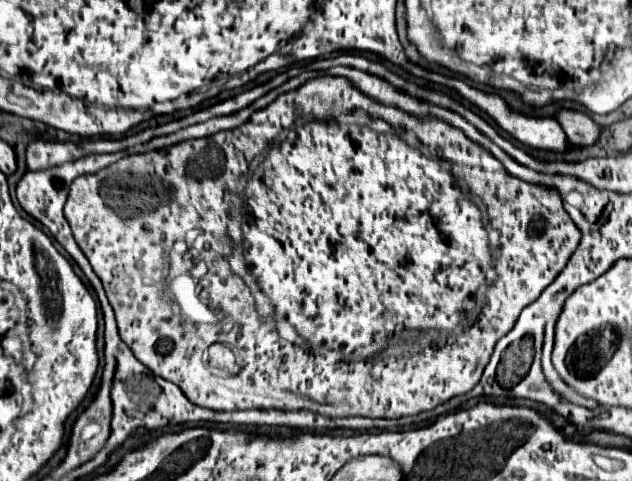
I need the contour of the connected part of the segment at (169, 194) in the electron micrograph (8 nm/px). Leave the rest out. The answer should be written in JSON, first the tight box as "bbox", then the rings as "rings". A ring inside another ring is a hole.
{"bbox":[65,76,581,418],"rings":[[[319,76],[319,78],[311,78],[311,80],[307,80],[307,82],[305,82],[305,84],[303,84],[303,86],[299,86],[299,88],[297,88],[297,90],[291,90],[291,92],[285,92],[285,94],[279,94],[279,96],[277,96],[277,98],[275,98],[275,100],[273,100],[273,102],[271,102],[271,104],[269,104],[269,106],[267,106],[267,108],[263,108],[263,110],[257,110],[257,112],[253,112],[253,114],[251,114],[251,118],[249,118],[249,120],[247,120],[247,122],[245,122],[245,124],[241,124],[241,126],[239,126],[239,128],[233,128],[233,130],[223,130],[223,132],[217,132],[217,134],[213,134],[213,136],[207,136],[207,138],[195,138],[195,140],[183,140],[183,142],[177,142],[177,144],[171,144],[171,146],[167,146],[167,148],[161,148],[161,150],[151,150],[151,152],[145,152],[145,154],[131,154],[131,156],[125,156],[125,158],[121,158],[121,162],[115,162],[115,164],[111,164],[111,166],[107,166],[107,168],[103,168],[103,170],[99,170],[99,172],[97,172],[97,174],[87,174],[87,176],[79,176],[79,178],[75,178],[75,180],[73,180],[73,184],[71,184],[71,192],[69,192],[69,198],[67,198],[67,202],[65,202],[65,218],[67,218],[67,222],[69,222],[69,226],[71,226],[71,228],[73,228],[73,236],[75,236],[75,240],[77,240],[77,244],[79,244],[79,248],[81,248],[81,250],[83,250],[83,254],[85,254],[85,256],[87,256],[87,260],[89,260],[89,262],[91,262],[91,266],[93,266],[93,270],[95,270],[95,274],[97,274],[97,276],[99,276],[99,278],[101,278],[101,282],[103,282],[103,286],[105,286],[105,292],[107,292],[107,298],[109,298],[109,302],[111,302],[111,306],[113,306],[113,310],[115,310],[115,318],[117,318],[117,326],[119,326],[119,334],[121,334],[121,340],[123,340],[123,342],[125,342],[125,344],[127,344],[127,346],[129,346],[129,348],[131,348],[131,352],[133,352],[133,354],[135,354],[135,358],[139,358],[139,360],[141,360],[141,362],[143,362],[143,364],[145,364],[145,366],[147,366],[147,368],[149,368],[149,370],[151,370],[151,372],[153,372],[153,374],[157,374],[157,376],[161,376],[161,378],[165,378],[165,380],[169,380],[169,382],[173,382],[173,384],[177,384],[177,386],[179,386],[179,388],[181,388],[181,390],[183,390],[183,394],[185,394],[185,396],[187,396],[187,398],[189,398],[189,400],[191,400],[191,402],[193,402],[193,404],[199,404],[199,406],[203,406],[203,408],[211,408],[211,410],[219,410],[219,412],[233,412],[233,410],[311,410],[311,412],[315,412],[315,414],[321,414],[321,416],[329,416],[329,418],[349,418],[349,416],[367,416],[367,418],[403,418],[403,416],[415,416],[415,414],[421,414],[421,412],[427,412],[427,410],[433,410],[433,408],[437,408],[437,406],[439,406],[439,404],[445,404],[445,402],[449,402],[449,400],[451,400],[451,398],[455,398],[455,396],[463,396],[463,394],[467,394],[467,392],[469,392],[469,390],[473,390],[473,388],[475,388],[475,386],[477,386],[477,384],[479,384],[479,380],[481,380],[481,374],[483,374],[483,370],[485,370],[485,366],[487,366],[487,364],[489,364],[489,358],[491,358],[491,354],[493,354],[493,350],[492,350],[492,344],[493,344],[493,348],[495,348],[495,344],[497,344],[497,340],[499,340],[499,338],[503,338],[503,336],[505,336],[505,334],[507,334],[507,332],[511,332],[511,330],[513,330],[513,326],[515,326],[515,322],[517,322],[517,318],[519,318],[519,314],[521,314],[521,310],[523,310],[523,308],[525,308],[525,306],[529,306],[529,304],[531,304],[531,302],[535,302],[535,300],[537,300],[537,298],[539,298],[539,294],[541,294],[541,292],[543,292],[543,290],[545,290],[545,288],[547,288],[547,286],[549,286],[549,284],[551,284],[551,282],[553,282],[553,280],[555,280],[555,278],[557,278],[557,276],[559,276],[559,272],[561,272],[561,270],[563,270],[563,268],[565,268],[565,266],[567,266],[567,262],[569,262],[569,258],[571,258],[571,254],[573,254],[573,252],[575,252],[575,248],[577,248],[577,244],[579,244],[579,242],[581,242],[581,230],[579,230],[579,228],[577,228],[577,224],[575,224],[575,222],[573,222],[573,220],[571,220],[571,216],[569,216],[569,214],[567,214],[567,212],[565,212],[565,208],[563,208],[563,198],[561,198],[561,194],[559,194],[559,190],[557,190],[557,188],[553,188],[553,186],[541,186],[541,184],[529,184],[529,182],[525,182],[525,180],[521,180],[521,178],[513,178],[513,176],[511,176],[511,174],[509,174],[509,172],[507,172],[507,170],[505,170],[505,166],[503,166],[503,164],[501,164],[501,162],[499,162],[499,160],[497,160],[497,158],[495,158],[495,156],[493,156],[493,154],[491,154],[491,152],[489,152],[489,150],[485,150],[485,148],[483,148],[483,146],[481,146],[481,144],[477,144],[477,142],[473,142],[473,140],[469,140],[469,138],[467,138],[467,136],[465,136],[465,134],[463,134],[463,132],[461,132],[461,130],[459,130],[459,128],[455,128],[455,126],[451,126],[451,124],[447,124],[447,122],[443,122],[443,120],[439,120],[439,118],[435,118],[435,116],[431,116],[431,114],[427,114],[427,116],[423,116],[423,118],[421,118],[421,116],[415,116],[415,118],[413,118],[413,116],[411,116],[411,114],[407,114],[407,112],[403,112],[403,110],[397,110],[397,108],[395,108],[395,106],[387,106],[387,104],[381,104],[381,102],[379,102],[379,100],[375,100],[375,98],[369,98],[369,94],[365,94],[365,92],[361,92],[361,90],[359,90],[359,88],[357,88],[357,86],[353,86],[353,82],[351,82],[351,80],[349,80],[349,78],[337,78],[337,76]],[[353,108],[363,108],[363,110],[367,110],[367,112],[369,112],[369,114],[373,114],[373,116],[377,116],[377,118],[383,118],[383,120],[387,120],[387,122],[389,122],[389,124],[393,124],[393,126],[397,126],[397,128],[399,128],[399,126],[401,126],[401,128],[409,128],[409,130],[413,130],[413,132],[415,132],[415,134],[417,134],[417,136],[419,136],[419,140],[421,140],[421,142],[423,142],[423,144],[427,144],[427,146],[429,146],[429,148],[431,148],[431,154],[437,154],[437,156],[439,156],[439,158],[437,158],[437,156],[425,156],[425,154],[423,154],[423,152],[421,152],[421,150],[419,150],[419,148],[413,148],[413,146],[409,146],[409,144],[407,144],[407,142],[405,142],[405,140],[403,140],[403,138],[401,138],[401,136],[399,136],[399,134],[393,134],[393,136],[385,136],[385,134],[379,134],[379,132],[375,132],[375,130],[371,130],[371,128],[369,128],[369,126],[365,126],[365,124],[343,124],[343,122],[337,122],[337,120],[329,120],[329,122],[321,122],[321,120],[311,120],[311,122],[301,122],[301,124],[295,124],[295,128],[291,128],[291,130],[289,130],[289,132],[287,132],[287,138],[285,138],[285,140],[283,140],[283,142],[281,142],[281,144],[275,144],[275,146],[273,146],[273,148],[269,148],[269,142],[273,142],[273,138],[277,138],[277,134],[279,134],[279,132],[281,132],[281,126],[285,126],[285,128],[289,128],[289,126],[291,126],[291,124],[293,124],[293,122],[295,122],[295,116],[301,116],[301,114],[303,114],[303,116],[305,116],[305,118],[335,118],[335,116],[339,116],[339,114],[343,114],[343,112],[347,112],[347,110],[353,110]],[[267,148],[269,148],[269,152],[267,152],[267,158],[265,158],[265,160],[263,160],[263,162],[259,162],[259,166],[257,166],[257,168],[255,168],[255,170],[253,170],[253,174],[251,174],[251,178],[249,178],[249,180],[247,180],[247,179],[248,179],[248,175],[249,175],[249,170],[248,170],[248,169],[249,169],[249,166],[250,166],[250,162],[251,162],[251,160],[253,160],[253,158],[255,158],[255,156],[258,156],[258,155],[259,155],[259,154],[260,154],[260,153],[262,153],[262,152],[264,152],[264,151],[265,151],[265,150],[266,150],[266,149],[267,149]],[[225,172],[231,172],[231,174],[233,174],[233,178],[237,178],[237,176],[239,176],[239,177],[238,177],[238,178],[237,178],[237,179],[236,179],[236,180],[232,180],[232,181],[230,181],[230,182],[229,182],[229,184],[228,184],[228,186],[227,186],[227,190],[226,190],[226,192],[225,192],[225,187],[224,187],[224,185],[225,185],[225,184],[224,184],[224,182],[225,182],[225,180],[223,180],[223,179],[222,179],[222,177],[221,177],[221,176],[223,176],[223,174],[225,174]],[[455,174],[457,174],[457,178],[461,178],[461,182],[465,182],[465,186],[467,186],[467,188],[469,188],[469,190],[471,190],[471,192],[473,192],[473,194],[479,194],[479,196],[481,196],[481,200],[483,200],[483,202],[485,202],[485,206],[487,206],[487,212],[489,212],[489,220],[491,220],[491,226],[493,226],[493,228],[497,228],[497,230],[499,230],[499,232],[501,232],[501,248],[499,248],[499,250],[497,250],[497,256],[495,256],[495,258],[497,258],[497,266],[495,266],[495,268],[497,268],[497,278],[495,278],[495,282],[493,282],[493,286],[491,286],[491,290],[489,290],[489,306],[487,306],[487,308],[485,308],[485,310],[483,310],[483,314],[481,314],[481,316],[479,316],[479,320],[477,320],[477,324],[475,324],[475,326],[477,326],[477,328],[469,328],[469,330],[465,330],[465,332],[461,332],[461,334],[457,334],[457,336],[451,336],[451,338],[449,338],[449,344],[447,344],[447,346],[445,346],[445,348],[441,348],[441,350],[425,350],[425,352],[423,352],[423,354],[421,354],[421,352],[403,352],[403,356],[399,356],[399,354],[397,354],[397,356],[395,356],[395,354],[393,354],[393,350],[391,350],[391,352],[389,352],[389,354],[387,354],[387,346],[391,346],[391,344],[393,344],[393,346],[395,346],[395,344],[399,344],[399,342],[405,342],[405,344],[417,344],[417,346],[419,346],[419,342],[417,342],[417,332],[425,332],[425,330],[433,330],[433,332],[435,332],[435,334],[443,334],[443,336],[449,336],[449,334],[451,334],[451,332],[455,332],[455,330],[463,330],[463,328],[465,328],[465,326],[467,326],[467,312],[469,312],[469,310],[473,310],[473,308],[475,308],[475,304],[477,304],[477,302],[475,302],[475,298],[473,298],[473,296],[475,296],[475,292],[477,292],[477,290],[479,290],[479,288],[481,288],[481,286],[483,286],[483,284],[485,284],[485,282],[487,282],[487,280],[485,280],[485,272],[487,272],[487,270],[491,270],[491,268],[493,268],[493,252],[491,252],[491,246],[489,246],[489,236],[487,236],[487,228],[485,228],[485,224],[483,224],[483,212],[481,212],[481,210],[479,210],[479,204],[477,204],[477,202],[475,202],[475,200],[473,200],[473,198],[471,198],[471,196],[469,196],[469,192],[465,192],[465,190],[461,190],[461,186],[459,186],[459,182],[457,182],[457,178],[455,178]],[[229,236],[230,236],[230,237],[231,237],[231,238],[232,238],[232,239],[233,239],[233,240],[235,240],[235,241],[236,241],[236,242],[237,242],[237,243],[241,243],[241,242],[242,242],[242,241],[243,241],[243,258],[245,258],[245,268],[247,268],[247,276],[245,276],[245,278],[243,278],[243,280],[244,280],[244,282],[245,282],[245,283],[246,283],[246,284],[245,284],[245,283],[244,283],[244,282],[243,282],[243,281],[242,281],[242,280],[241,280],[241,277],[240,277],[240,276],[237,276],[237,275],[236,275],[236,274],[233,274],[233,273],[232,273],[232,272],[231,272],[231,269],[230,269],[230,265],[229,265],[229,262],[228,262],[228,260],[227,260],[227,259],[226,259],[226,258],[225,258],[225,256],[224,256],[224,253],[231,253],[231,252],[232,252],[232,251],[233,251],[233,247],[232,247],[232,245],[230,245],[230,244],[232,244],[232,240],[231,240],[231,238],[230,238],[230,237],[229,237]],[[186,237],[188,237],[188,238],[187,238],[187,239],[190,239],[190,238],[191,238],[191,239],[190,239],[190,247],[196,247],[196,251],[199,251],[199,252],[198,252],[198,253],[199,253],[199,254],[198,254],[198,255],[197,255],[197,256],[195,256],[195,257],[192,257],[192,255],[190,255],[190,252],[189,252],[189,251],[187,251],[187,252],[183,252],[183,253],[182,253],[182,252],[180,252],[180,250],[179,250],[179,247],[181,247],[181,246],[180,246],[180,245],[181,245],[181,244],[179,244],[179,242],[181,242],[181,241],[179,241],[179,240],[184,240],[184,241],[183,241],[183,242],[184,242],[184,244],[185,244],[185,243],[186,243],[186,246],[184,246],[184,247],[187,247],[187,242],[186,242]],[[202,253],[205,253],[205,255],[209,255],[209,257],[206,257],[206,258],[207,258],[207,265],[208,265],[208,272],[207,272],[207,274],[206,274],[206,275],[205,275],[205,276],[204,276],[204,277],[203,277],[203,278],[202,278],[202,279],[201,279],[201,280],[200,280],[200,282],[199,282],[199,284],[198,284],[198,285],[200,285],[200,286],[199,286],[199,287],[200,287],[200,288],[199,288],[199,293],[200,293],[200,294],[199,294],[199,298],[197,298],[197,301],[198,301],[198,299],[199,299],[199,301],[200,301],[200,299],[201,299],[201,300],[202,300],[202,301],[208,301],[208,300],[209,300],[209,301],[211,301],[211,302],[188,302],[188,287],[187,287],[187,285],[188,285],[188,275],[181,275],[181,276],[179,276],[179,277],[176,277],[176,278],[175,278],[175,279],[174,279],[174,280],[172,280],[172,281],[171,281],[171,282],[170,282],[170,283],[168,283],[168,284],[167,284],[167,278],[168,278],[168,275],[169,275],[169,273],[171,273],[171,271],[170,271],[170,270],[172,270],[172,269],[174,269],[174,270],[176,270],[176,269],[178,269],[178,266],[177,266],[177,265],[176,265],[176,266],[175,266],[175,267],[173,267],[173,266],[171,266],[171,267],[170,267],[170,261],[194,261],[194,263],[195,263],[195,262],[196,262],[196,259],[198,259],[198,258],[200,258],[200,254],[202,254]],[[251,284],[255,284],[255,286],[256,286],[256,284],[259,284],[259,288],[261,288],[261,290],[263,290],[263,294],[265,294],[265,296],[267,296],[267,298],[269,298],[269,300],[271,300],[271,304],[273,304],[273,306],[275,306],[275,309],[274,309],[274,314],[275,314],[275,318],[277,318],[277,320],[278,320],[278,321],[277,321],[277,325],[278,325],[278,328],[279,328],[279,329],[277,329],[277,330],[276,330],[276,322],[275,322],[275,320],[274,320],[274,319],[273,319],[273,317],[271,317],[271,316],[267,316],[267,317],[266,317],[266,320],[265,320],[265,321],[263,321],[263,320],[262,320],[262,319],[261,319],[261,317],[260,317],[260,316],[259,316],[259,314],[258,314],[258,313],[257,313],[257,311],[256,311],[256,309],[255,309],[255,306],[254,306],[254,298],[253,298],[253,296],[252,296],[252,295],[251,295],[251,292],[250,292],[250,290],[251,290],[251,288],[253,288],[253,286],[251,286]],[[208,305],[209,305],[209,306],[211,306],[211,305],[215,305],[215,307],[216,307],[216,306],[218,306],[218,308],[219,308],[219,309],[218,309],[218,308],[217,308],[217,309],[215,309],[215,311],[216,311],[216,312],[217,312],[217,313],[218,313],[218,314],[219,314],[219,318],[220,318],[220,321],[219,321],[219,322],[218,322],[218,323],[217,323],[217,325],[210,325],[210,324],[203,324],[203,325],[199,325],[199,326],[193,326],[193,324],[194,324],[194,323],[195,323],[195,324],[197,324],[197,313],[208,313]],[[229,322],[230,322],[230,323],[231,323],[231,324],[233,324],[233,330],[225,330],[225,326],[226,326],[226,325],[227,325],[227,323],[229,323]],[[317,342],[321,342],[321,346],[329,346],[329,350],[327,350],[327,352],[325,352],[325,350],[317,350]]]}

